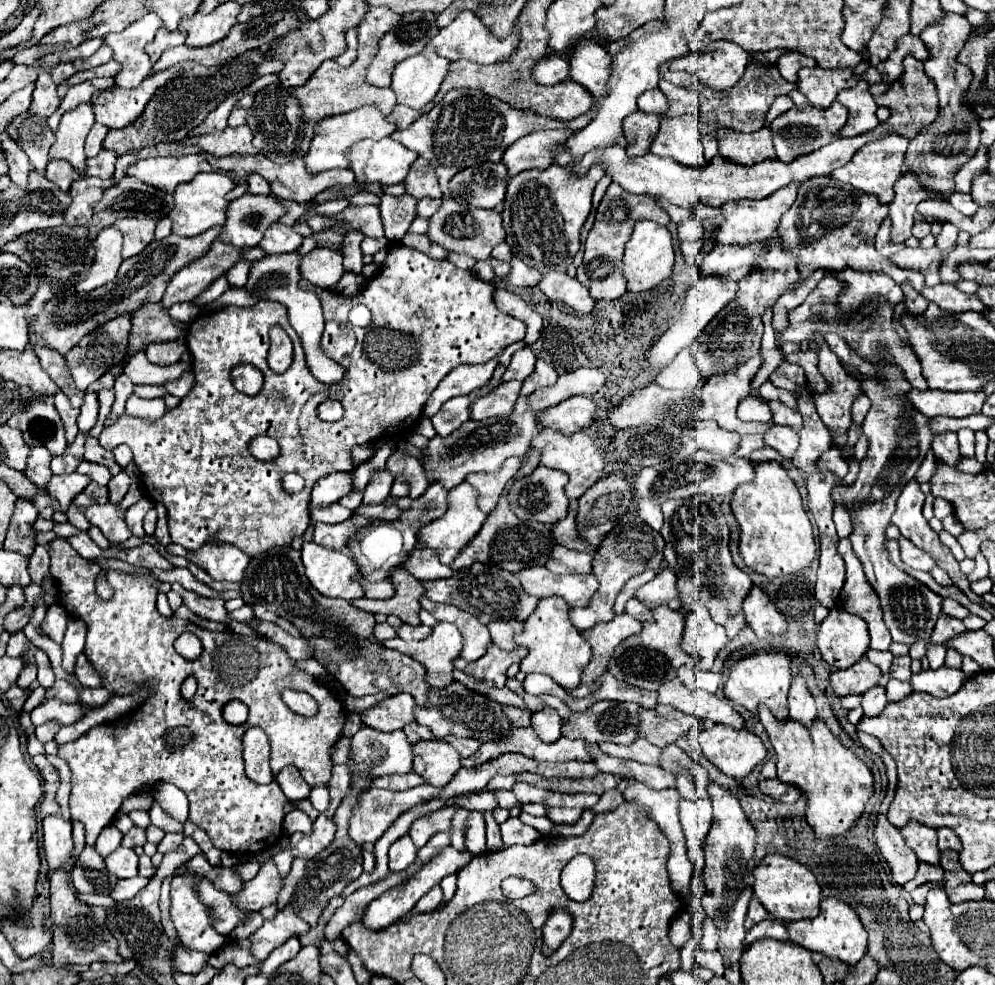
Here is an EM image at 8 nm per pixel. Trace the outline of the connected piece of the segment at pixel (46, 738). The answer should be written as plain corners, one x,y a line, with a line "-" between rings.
47,722
36,727
35,735
42,743
46,743
54,739
59,729
58,722

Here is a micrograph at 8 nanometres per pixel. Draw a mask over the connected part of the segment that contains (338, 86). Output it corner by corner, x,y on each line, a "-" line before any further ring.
370,8
368,18
357,28
358,56
352,66
342,68
336,62
326,60
304,86
286,88
282,84
270,84
260,90
254,96
250,116
246,116
246,124
254,132
252,144
264,156
270,156
270,160
294,160
306,154
314,136
314,126
326,116
344,114
370,104
378,106
382,114
390,114
396,106
396,96
392,88
378,88
366,84
366,68
370,66
370,60
378,54
378,40
386,32
390,32
390,26
394,28
398,20
400,14
390,12
390,8

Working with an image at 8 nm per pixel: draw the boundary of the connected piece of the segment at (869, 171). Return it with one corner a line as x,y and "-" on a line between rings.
892,132
890,136
882,136
880,140
874,140
874,142
868,142
866,146
862,146
852,156
852,160
848,164
844,164
842,168
834,170
830,174
830,178
846,182
860,192
876,194
882,204
888,204
894,198
892,186
894,186
896,178
900,176
900,168
902,168
904,156
906,156
906,148
908,148
908,140
904,136
898,136
898,132

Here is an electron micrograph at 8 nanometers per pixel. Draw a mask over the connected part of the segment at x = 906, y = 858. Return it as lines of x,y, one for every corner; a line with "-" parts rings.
884,798
876,816
876,824
874,824
874,838
876,844
882,852
882,856
888,860
892,874
894,874
894,882
904,885
904,882
912,880
916,876
916,868
918,868
918,858
912,854
912,850
902,842
902,836
896,834
898,830
888,824
886,812
888,812
890,802

